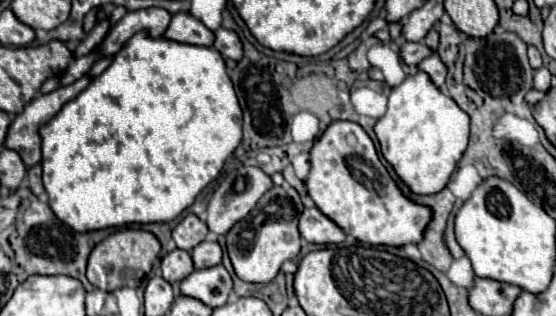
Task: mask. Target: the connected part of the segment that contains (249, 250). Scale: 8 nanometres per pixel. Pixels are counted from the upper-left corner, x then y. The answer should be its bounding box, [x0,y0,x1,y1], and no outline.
[227,185,303,283]

